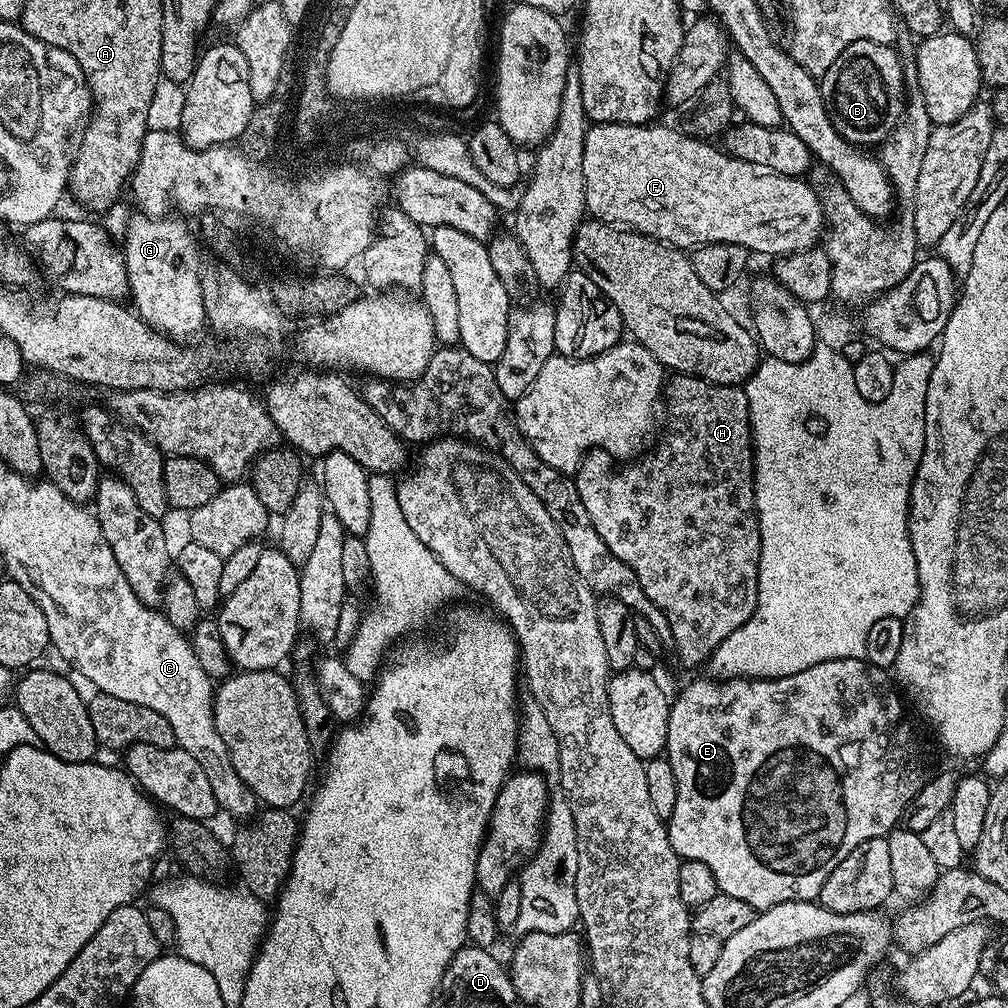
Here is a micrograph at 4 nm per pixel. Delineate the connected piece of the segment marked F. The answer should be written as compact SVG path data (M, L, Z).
M660 122L653 123L651 126L648 124L592 124L588 129L586 138L584 139L584 153L582 154L582 178L586 178L586 212L589 217L597 220L602 220L606 224L613 226L623 226L631 231L640 232L643 236L653 236L655 240L662 240L665 244L671 244L672 247L681 250L695 250L701 248L703 244L737 244L743 248L747 248L749 253L756 254L761 252L764 256L772 256L771 258L779 258L782 256L788 256L794 252L805 252L807 248L817 247L821 243L822 233L825 231L826 225L824 222L824 211L822 209L822 200L810 185L807 184L807 179L798 176L783 176L777 172L769 172L767 168L755 168L750 162L742 162L736 159L735 156L728 155L727 152L721 150L719 147L711 148L713 145L707 140L698 140L694 136L688 135L687 131L681 130L680 132L676 128L663 128Z

